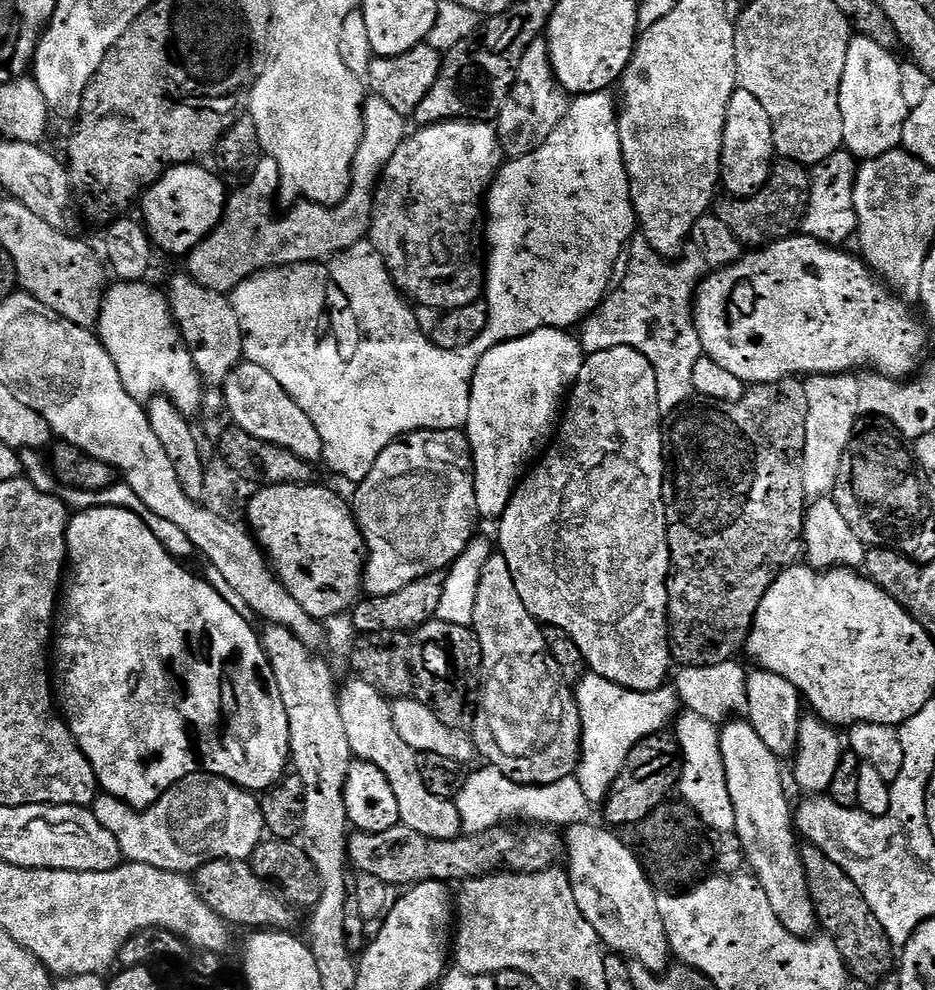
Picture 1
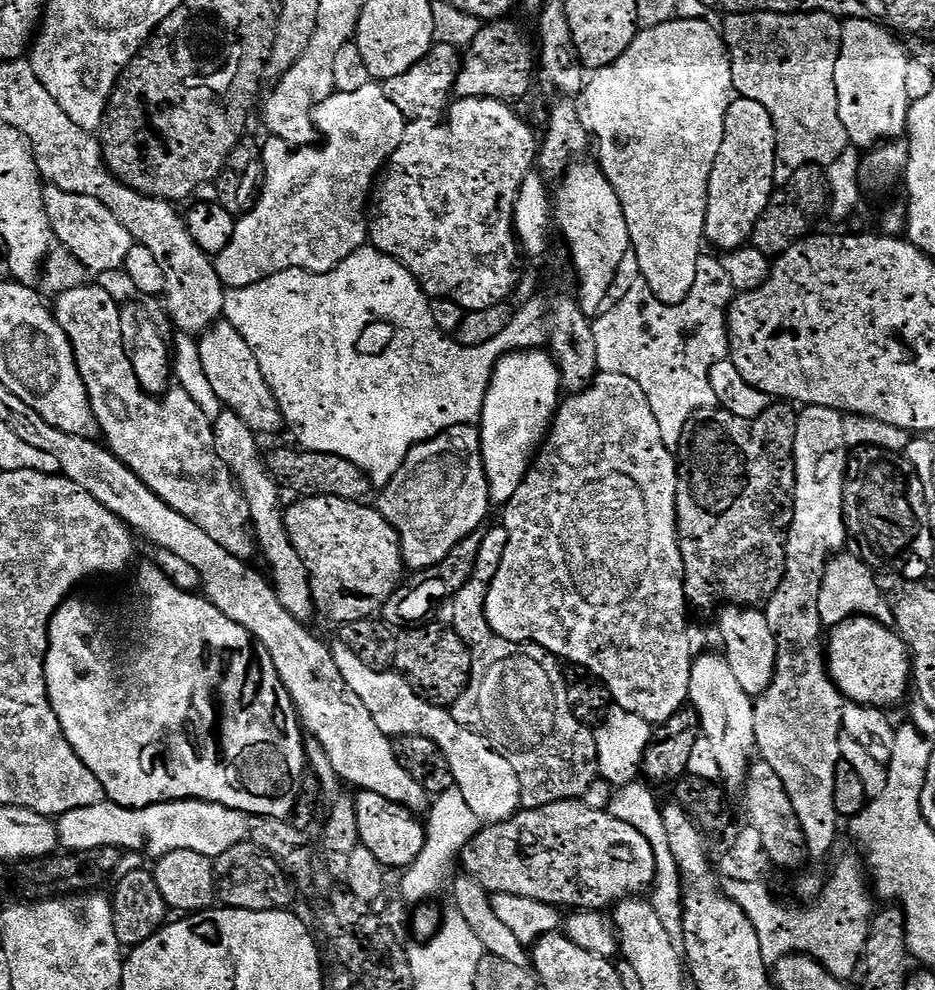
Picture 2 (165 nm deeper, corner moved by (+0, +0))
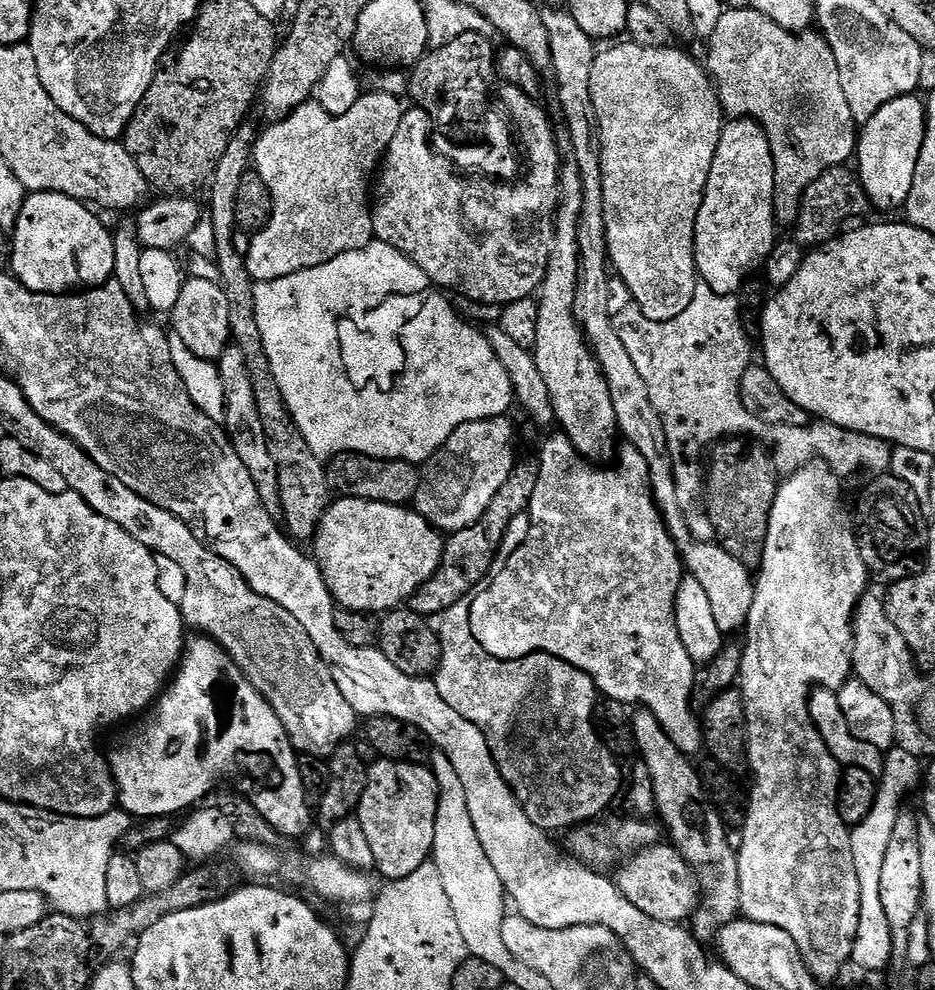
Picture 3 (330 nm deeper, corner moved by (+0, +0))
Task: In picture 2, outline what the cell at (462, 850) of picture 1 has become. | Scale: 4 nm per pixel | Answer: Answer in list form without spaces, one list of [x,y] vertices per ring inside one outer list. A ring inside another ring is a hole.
[[[583,799],[563,800],[562,802],[554,802],[550,806],[542,806],[541,808],[524,808],[510,817],[509,820],[502,821],[501,824],[489,824],[481,827],[480,832],[464,847],[464,851],[459,855],[459,863],[464,863],[462,868],[463,875],[476,880],[484,891],[489,894],[498,896],[521,896],[522,898],[530,898],[537,900],[543,904],[551,904],[552,907],[561,910],[604,910],[604,907],[615,906],[622,900],[639,897],[641,894],[647,893],[653,887],[656,880],[655,874],[655,856],[654,850],[651,849],[650,842],[646,840],[638,832],[634,826],[630,826],[627,822],[619,821],[614,818],[608,810],[603,807],[591,808],[590,805],[584,804]]]

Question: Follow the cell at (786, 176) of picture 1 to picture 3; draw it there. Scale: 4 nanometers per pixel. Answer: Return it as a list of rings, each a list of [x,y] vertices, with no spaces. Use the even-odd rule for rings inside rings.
[[[848,166],[831,168],[830,171],[823,172],[804,192],[804,197],[800,200],[800,213],[794,225],[794,239],[805,249],[815,250],[841,235],[845,227],[843,224],[847,220],[856,220],[867,212],[870,212],[870,205],[859,175]]]

